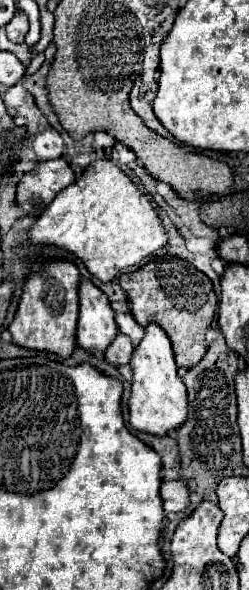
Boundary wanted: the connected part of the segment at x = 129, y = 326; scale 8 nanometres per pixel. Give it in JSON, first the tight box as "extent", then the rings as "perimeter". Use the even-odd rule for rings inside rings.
{"extent":[115,314,145,348],"perimeter":[[[117,314],[115,320],[119,324],[119,332],[125,334],[125,336],[129,336],[131,342],[133,342],[133,346],[137,348],[139,342],[141,342],[141,336],[145,334],[145,328],[139,326],[131,314]]]}

